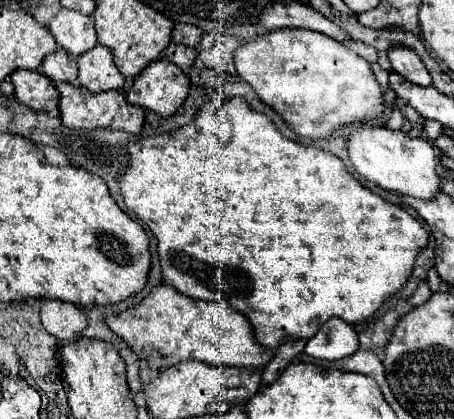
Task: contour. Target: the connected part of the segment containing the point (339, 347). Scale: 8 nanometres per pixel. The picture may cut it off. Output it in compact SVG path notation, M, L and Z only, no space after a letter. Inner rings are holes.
M339 318L327 320L319 328L319 332L305 344L305 354L313 356L313 358L329 360L329 362L347 358L347 356L355 354L357 350L359 350L357 332L353 330L351 324L347 324Z

